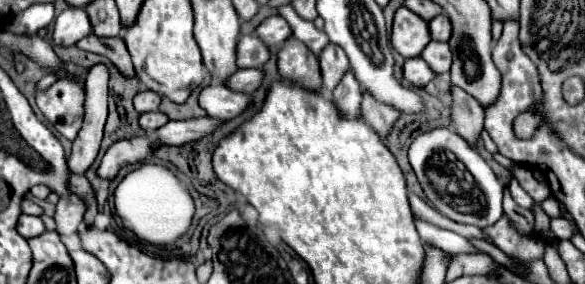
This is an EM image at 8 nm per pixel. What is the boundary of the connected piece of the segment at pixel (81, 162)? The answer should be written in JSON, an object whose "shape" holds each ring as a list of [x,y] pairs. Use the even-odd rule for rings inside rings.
{"shape":[[[103,65],[93,67],[87,75],[83,109],[83,125],[67,157],[67,167],[77,175],[83,175],[93,165],[107,121],[107,69],[103,69]]]}

